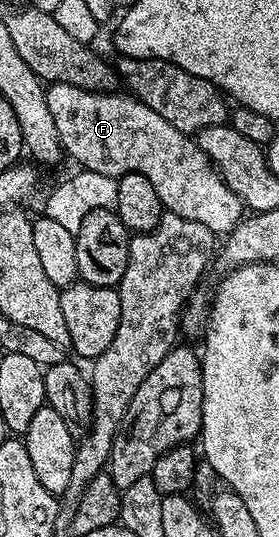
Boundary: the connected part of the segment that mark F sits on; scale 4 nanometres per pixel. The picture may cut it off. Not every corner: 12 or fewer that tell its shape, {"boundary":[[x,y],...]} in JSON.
{"boundary":[[46,87],[65,154],[140,173],[215,236],[244,204],[191,136],[129,93]]}

